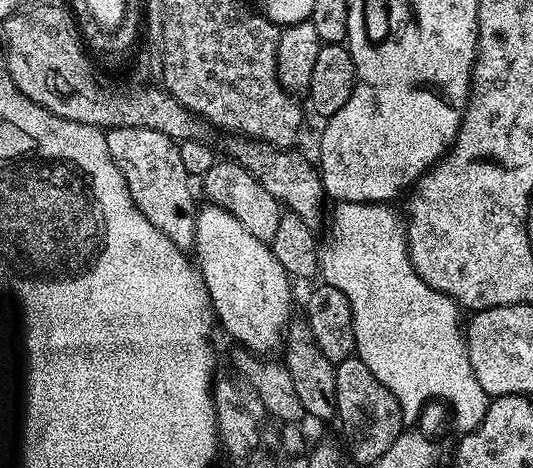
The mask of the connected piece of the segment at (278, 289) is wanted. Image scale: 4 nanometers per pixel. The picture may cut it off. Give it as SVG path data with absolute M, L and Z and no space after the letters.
M208 202L197 211L196 225L194 226L194 251L196 250L196 260L194 256L194 264L198 269L198 276L204 282L204 288L208 291L208 300L212 303L212 311L215 319L224 327L224 332L232 340L240 343L241 349L247 350L253 354L272 354L272 352L281 347L282 341L285 339L286 329L289 327L290 318L288 315L292 312L292 284L289 274L286 270L282 270L282 262L278 262L278 258L274 258L271 247L265 241L254 238L254 234L250 234L250 230L246 230L246 226L242 226L242 222L238 222L238 218L234 218L234 214L230 214L226 210L222 210L214 203Z

